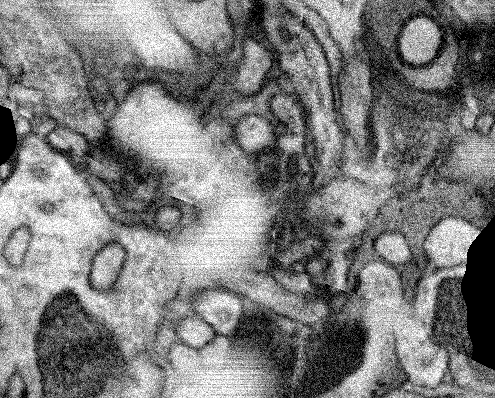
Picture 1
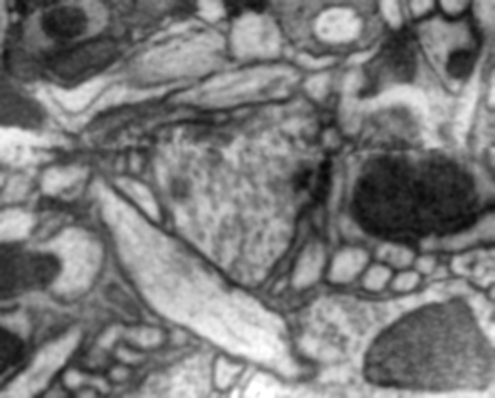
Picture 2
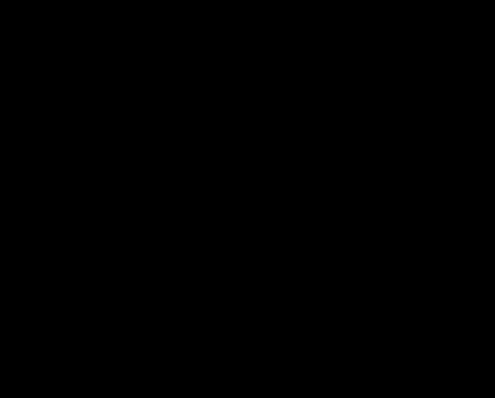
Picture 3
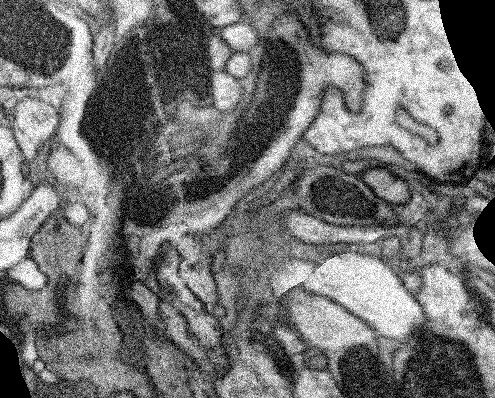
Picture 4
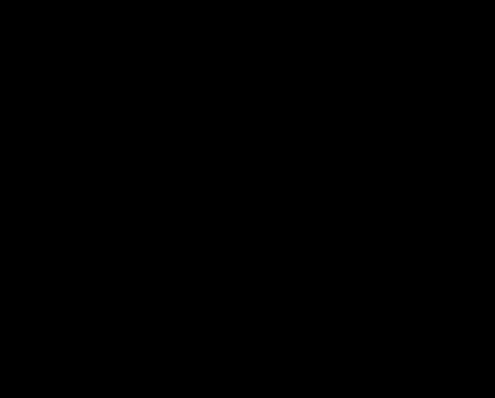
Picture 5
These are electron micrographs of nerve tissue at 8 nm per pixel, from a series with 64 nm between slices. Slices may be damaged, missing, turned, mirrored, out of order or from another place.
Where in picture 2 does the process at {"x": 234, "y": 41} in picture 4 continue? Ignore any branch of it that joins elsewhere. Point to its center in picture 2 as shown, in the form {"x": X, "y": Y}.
{"x": 406, "y": 282}

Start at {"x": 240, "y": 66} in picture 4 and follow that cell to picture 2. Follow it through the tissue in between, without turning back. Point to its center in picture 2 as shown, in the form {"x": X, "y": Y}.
{"x": 374, "y": 281}

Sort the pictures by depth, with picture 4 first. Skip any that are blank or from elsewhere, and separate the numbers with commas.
4, 1, 2

